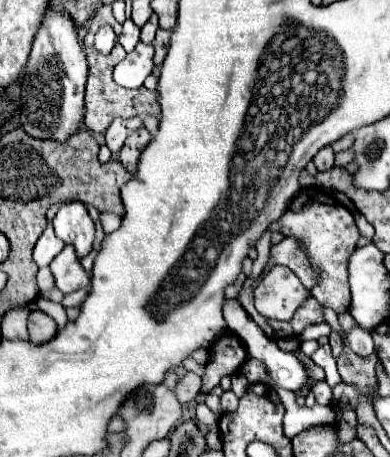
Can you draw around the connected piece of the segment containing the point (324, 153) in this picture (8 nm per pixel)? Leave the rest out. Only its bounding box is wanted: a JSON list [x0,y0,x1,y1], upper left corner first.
[312,147,334,171]

